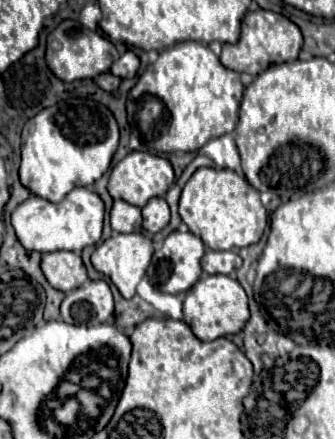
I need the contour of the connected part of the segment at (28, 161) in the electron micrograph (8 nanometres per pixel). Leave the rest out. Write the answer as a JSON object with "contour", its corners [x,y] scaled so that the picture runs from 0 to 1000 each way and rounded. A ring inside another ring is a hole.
{"contour":[[[239,228],[173,232],[72,282],[60,415],[119,451],[185,460],[209,433],[275,424],[328,383],[346,337],[352,282],[310,237],[269,228],[251,237]]]}

